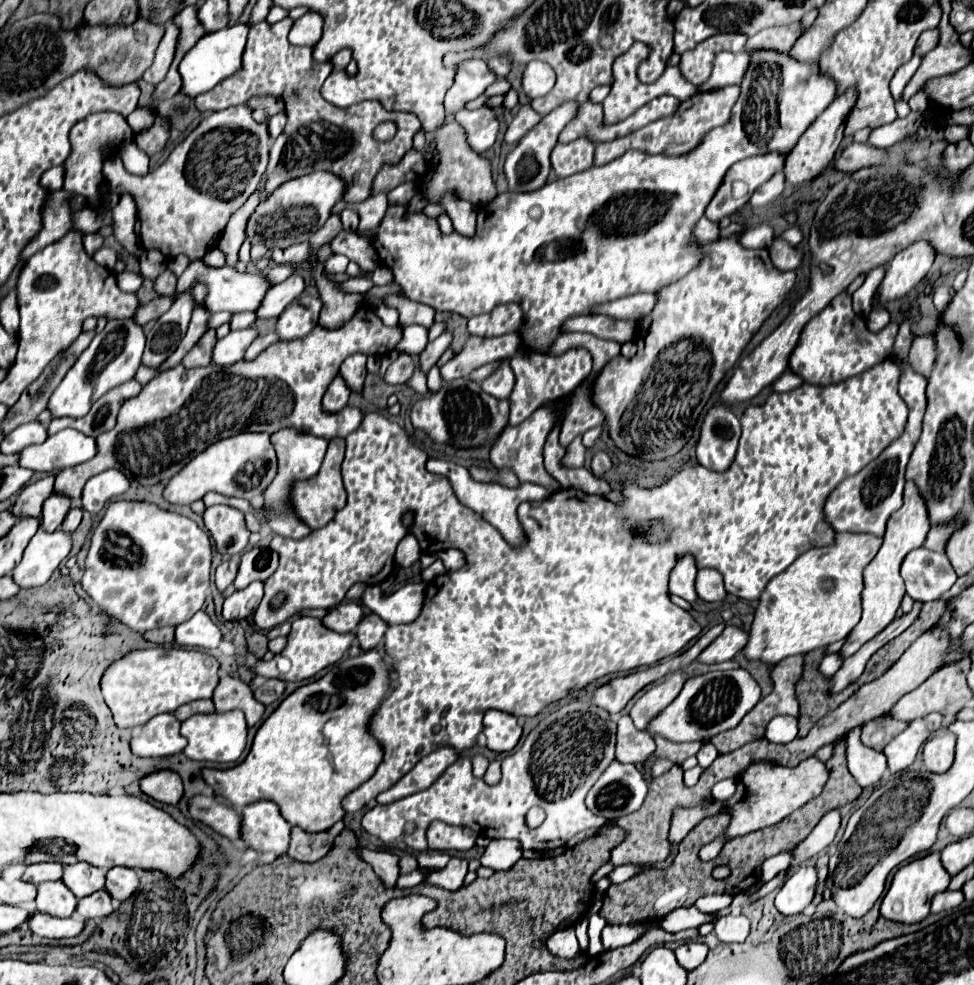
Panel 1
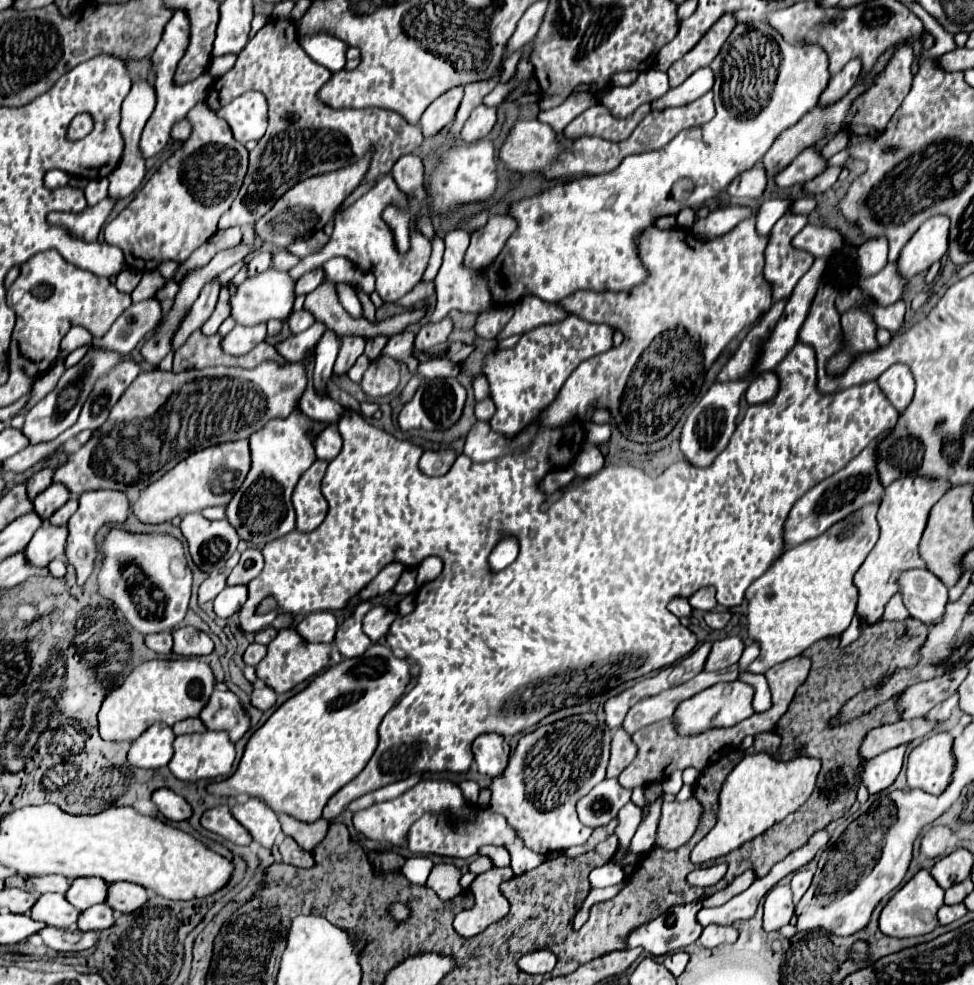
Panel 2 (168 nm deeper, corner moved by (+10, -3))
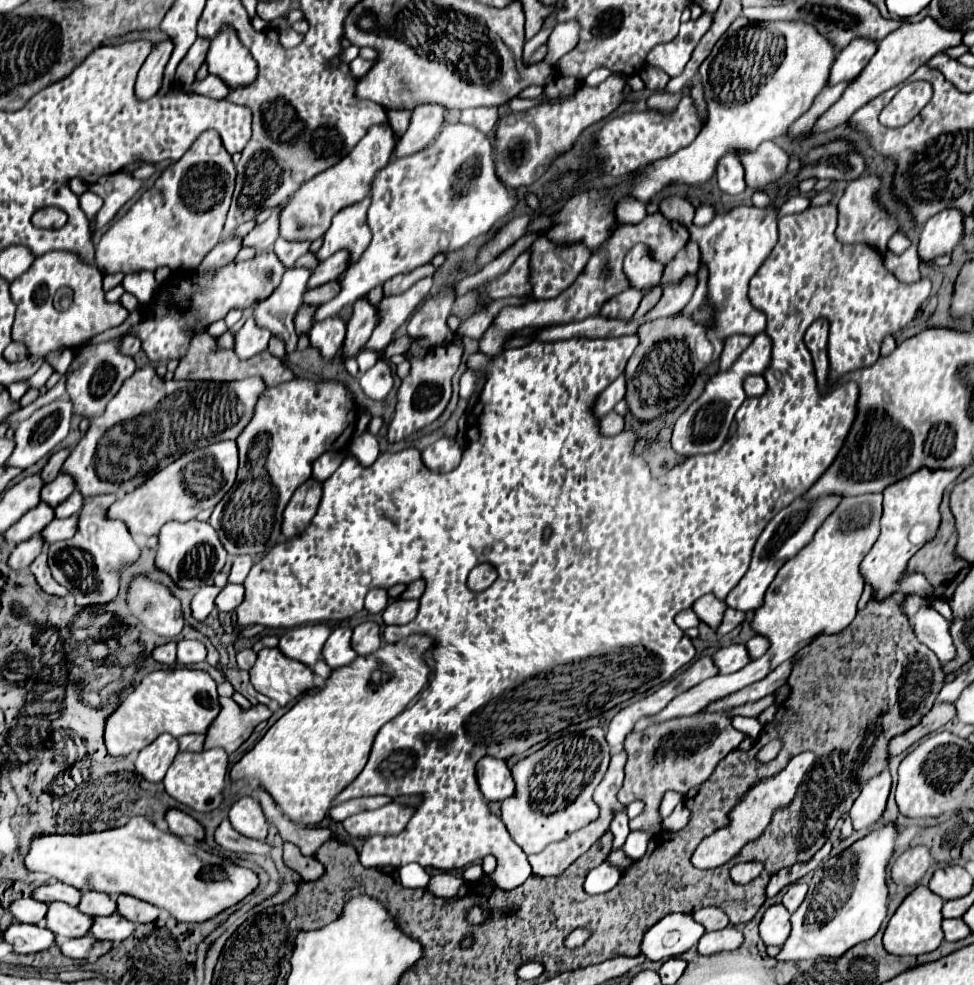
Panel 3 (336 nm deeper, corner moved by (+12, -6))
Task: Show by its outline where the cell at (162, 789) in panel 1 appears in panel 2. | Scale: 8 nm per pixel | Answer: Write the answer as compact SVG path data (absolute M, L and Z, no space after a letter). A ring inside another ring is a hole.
M171 789L155 791L153 793L153 803L159 807L163 817L169 819L169 821L187 821L193 815L191 805L181 795L173 793Z

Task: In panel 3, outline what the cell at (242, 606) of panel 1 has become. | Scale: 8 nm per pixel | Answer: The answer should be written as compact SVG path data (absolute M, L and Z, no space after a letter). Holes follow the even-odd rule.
M227 584L217 600L215 600L215 606L219 612L235 612L235 608L243 602L243 586L241 584Z

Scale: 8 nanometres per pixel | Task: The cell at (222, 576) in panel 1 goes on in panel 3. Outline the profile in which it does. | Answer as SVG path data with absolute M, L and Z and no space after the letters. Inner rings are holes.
M215 584L201 586L201 590L193 596L193 602L191 602L191 610L193 610L195 620L205 620L211 614L211 610L215 606L213 602L219 592L221 592L221 588L217 588Z

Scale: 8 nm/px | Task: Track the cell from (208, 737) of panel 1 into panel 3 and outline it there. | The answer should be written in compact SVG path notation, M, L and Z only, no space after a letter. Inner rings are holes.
M211 748L201 752L177 752L173 764L169 766L163 784L165 790L179 800L181 804L197 810L197 812L209 812L217 808L223 800L221 792L225 788L225 776L227 776L227 752L223 748Z

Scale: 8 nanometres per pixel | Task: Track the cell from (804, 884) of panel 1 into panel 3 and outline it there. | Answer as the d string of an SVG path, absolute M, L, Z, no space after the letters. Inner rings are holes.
M773 904L765 910L763 918L761 918L761 924L759 924L759 934L761 934L761 940L765 944L777 944L781 946L787 936L789 936L789 930L791 930L791 924L789 924L789 910L783 906L783 904Z

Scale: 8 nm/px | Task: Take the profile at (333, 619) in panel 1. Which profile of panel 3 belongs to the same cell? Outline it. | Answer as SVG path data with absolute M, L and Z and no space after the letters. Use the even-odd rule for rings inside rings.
M325 624L297 626L279 638L279 650L293 660L315 666L323 654L323 642L327 640L327 634L331 634L331 630Z

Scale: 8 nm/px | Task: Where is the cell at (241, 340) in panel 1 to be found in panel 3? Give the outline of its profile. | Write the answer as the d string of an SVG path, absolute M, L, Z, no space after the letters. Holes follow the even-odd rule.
M247 318L243 328L235 334L235 354L241 360L249 360L253 354L259 354L267 348L267 342L271 338L271 332L265 328L255 326L253 318Z

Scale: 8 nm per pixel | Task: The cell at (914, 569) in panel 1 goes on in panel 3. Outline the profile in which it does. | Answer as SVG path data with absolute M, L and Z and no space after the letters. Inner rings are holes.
M921 606L911 620L913 632L919 642L929 646L937 658L951 660L955 656L955 646L949 634L949 622L931 606Z

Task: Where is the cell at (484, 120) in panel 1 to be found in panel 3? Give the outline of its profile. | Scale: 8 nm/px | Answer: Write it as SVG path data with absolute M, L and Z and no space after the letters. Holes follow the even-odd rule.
M479 106L479 108L467 108L461 112L461 124L473 126L475 130L489 134L499 122L499 114L495 106Z

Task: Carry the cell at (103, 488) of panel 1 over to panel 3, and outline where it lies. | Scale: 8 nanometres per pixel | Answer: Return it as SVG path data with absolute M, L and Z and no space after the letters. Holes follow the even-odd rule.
M103 494L85 500L77 514L79 524L75 536L71 540L55 542L49 548L49 566L53 578L75 596L75 602L81 608L115 600L119 590L119 570L139 556L139 546L133 542L129 528L121 520L111 520L107 516L107 510L115 500L115 494Z

